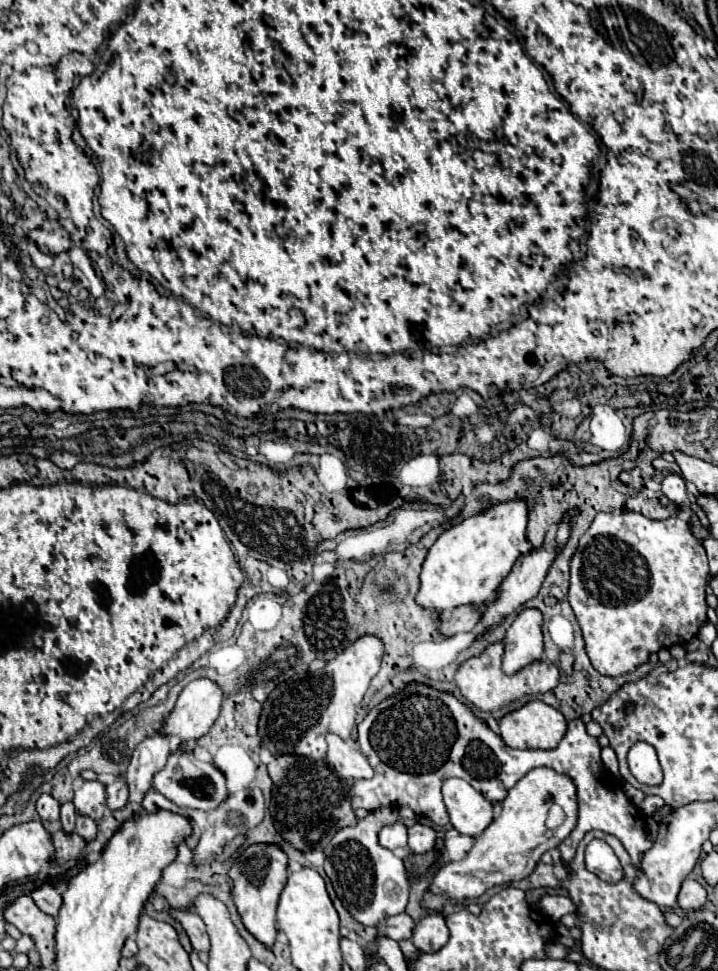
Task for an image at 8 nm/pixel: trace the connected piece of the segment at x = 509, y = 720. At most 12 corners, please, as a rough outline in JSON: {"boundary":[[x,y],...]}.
{"boundary":[[541,700],[499,720],[511,748],[549,750],[567,722]]}

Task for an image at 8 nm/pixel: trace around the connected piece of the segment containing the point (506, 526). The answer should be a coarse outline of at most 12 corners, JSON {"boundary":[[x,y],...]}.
{"boundary":[[525,498],[431,546],[417,604],[483,604],[527,540]]}

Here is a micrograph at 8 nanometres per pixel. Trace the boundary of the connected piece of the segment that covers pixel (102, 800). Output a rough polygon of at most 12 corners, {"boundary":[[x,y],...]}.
{"boundary":[[87,780],[73,798],[77,814],[99,820],[107,812],[107,788]]}

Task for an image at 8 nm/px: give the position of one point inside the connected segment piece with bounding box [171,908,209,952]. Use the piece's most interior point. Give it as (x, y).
(192, 924)

